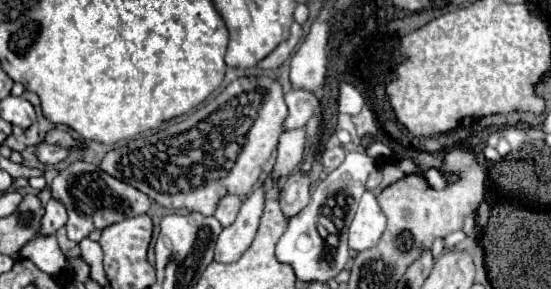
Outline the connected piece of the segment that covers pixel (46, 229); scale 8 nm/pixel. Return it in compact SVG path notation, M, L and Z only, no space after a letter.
M50 199L50 201L46 203L46 213L44 213L44 217L42 217L40 235L44 235L44 237L56 235L56 231L66 225L66 219L68 219L68 215L66 215L64 205L62 205L60 201L56 201L56 199Z

